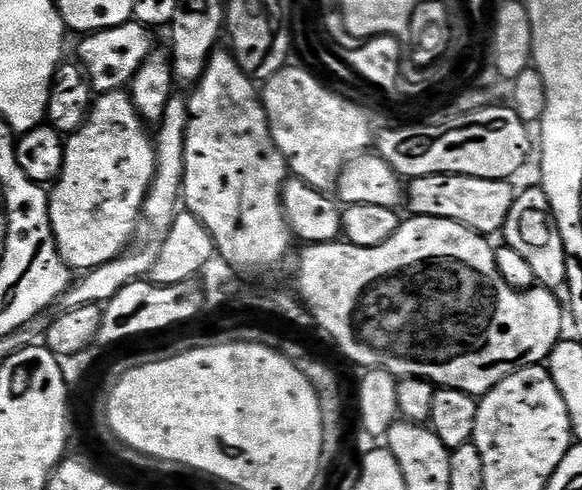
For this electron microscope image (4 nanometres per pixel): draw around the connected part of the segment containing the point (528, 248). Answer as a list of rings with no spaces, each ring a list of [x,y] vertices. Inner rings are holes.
[[[534,186],[527,192],[519,191],[514,197],[514,205],[508,214],[508,222],[504,229],[505,247],[516,250],[528,266],[532,266],[535,281],[541,287],[558,290],[566,282],[566,251],[564,242],[560,238],[558,223],[550,210],[550,203],[541,187]]]

